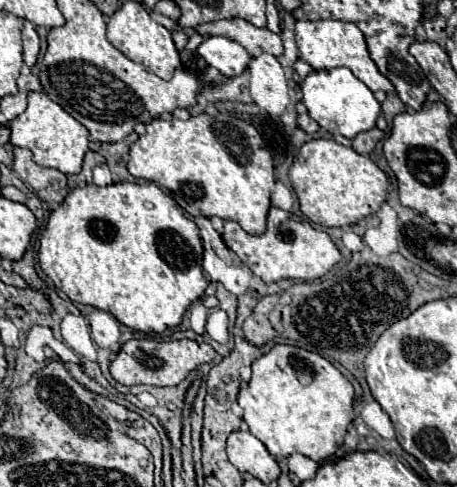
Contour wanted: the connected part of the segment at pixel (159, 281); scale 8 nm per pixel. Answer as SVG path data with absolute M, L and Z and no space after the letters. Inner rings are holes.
M90 183L72 189L62 205L50 213L38 261L56 289L66 293L70 301L108 311L122 325L142 333L162 333L180 325L186 309L204 295L208 285L202 273L202 239L196 223L154 183L112 183L108 187Z

